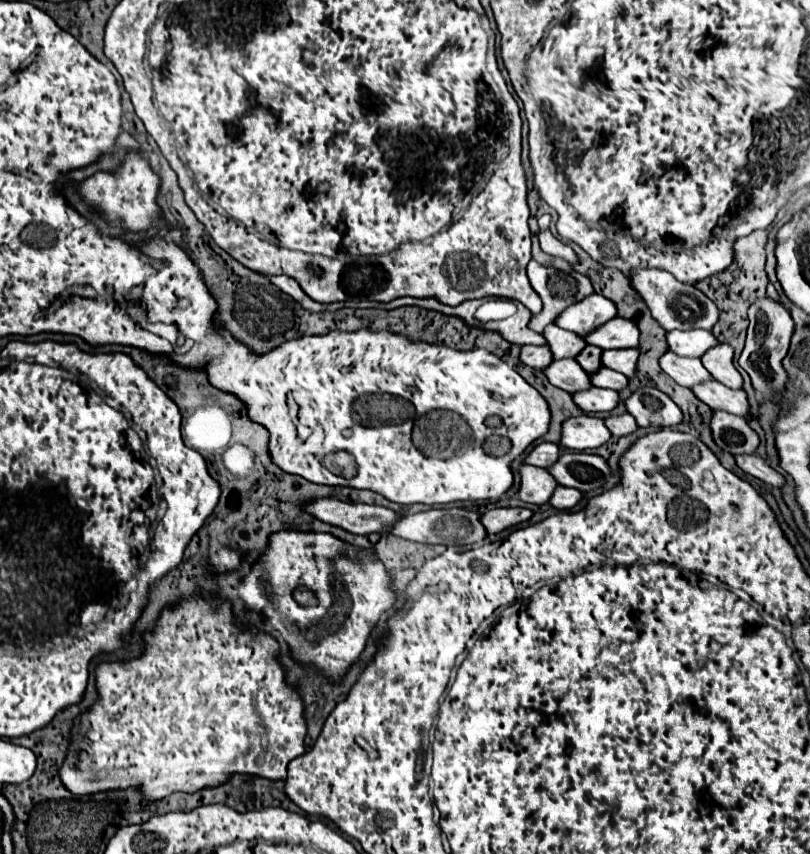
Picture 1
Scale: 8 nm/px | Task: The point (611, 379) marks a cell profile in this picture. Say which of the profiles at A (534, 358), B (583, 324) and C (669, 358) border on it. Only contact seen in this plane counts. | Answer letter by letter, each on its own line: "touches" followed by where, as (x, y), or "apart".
A: apart
B: apart
C: apart

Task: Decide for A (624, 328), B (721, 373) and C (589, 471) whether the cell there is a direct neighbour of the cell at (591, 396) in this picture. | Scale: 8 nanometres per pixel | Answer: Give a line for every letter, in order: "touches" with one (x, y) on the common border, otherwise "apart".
A: apart
B: apart
C: apart

